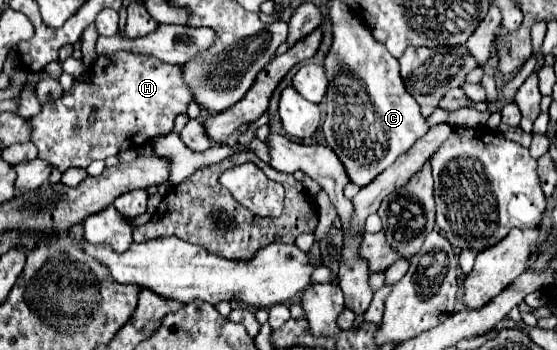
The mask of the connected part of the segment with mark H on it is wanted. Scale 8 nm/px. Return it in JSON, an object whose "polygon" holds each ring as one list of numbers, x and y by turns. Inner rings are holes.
{"polygon":[[118,51,114,55,100,55,92,63,88,81,74,81,72,89,64,91,60,99,44,103,42,111,30,119,30,141,38,147,38,157,50,161,58,171,70,167,86,169,96,159,106,159,118,155,120,151,148,143,154,137,168,135,174,129,174,119,184,115,192,95,184,87,184,77,180,77,178,65,168,65,152,55,134,55,128,51],[90,111,96,111,96,121,90,123]]}

